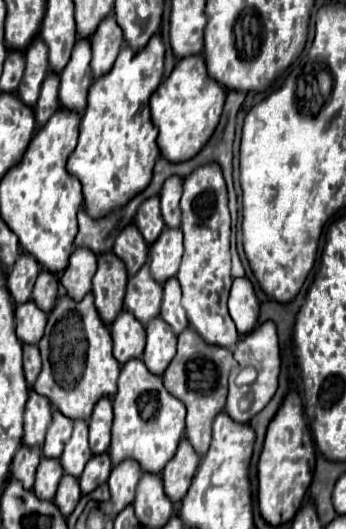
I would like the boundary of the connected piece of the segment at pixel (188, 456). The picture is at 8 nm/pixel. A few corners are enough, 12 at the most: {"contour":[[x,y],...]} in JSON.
{"contour":[[183,436],[161,478],[171,502],[179,502],[201,456]]}

